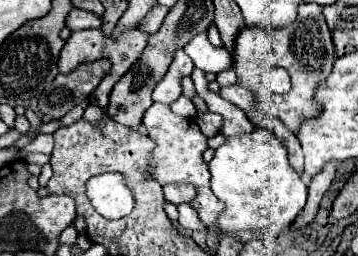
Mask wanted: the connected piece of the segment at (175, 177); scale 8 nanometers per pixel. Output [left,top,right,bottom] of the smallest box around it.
[143,102,223,226]

